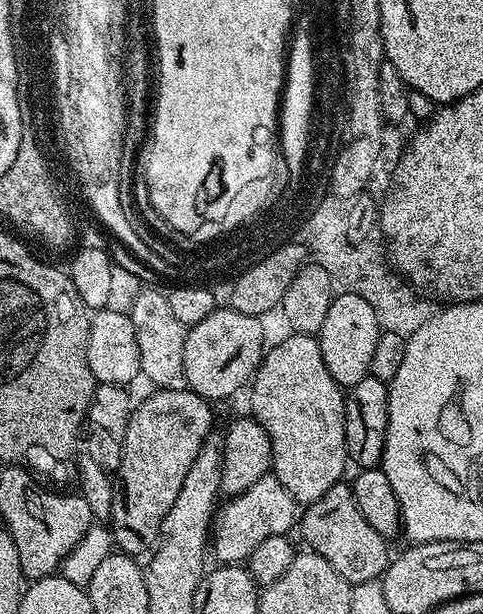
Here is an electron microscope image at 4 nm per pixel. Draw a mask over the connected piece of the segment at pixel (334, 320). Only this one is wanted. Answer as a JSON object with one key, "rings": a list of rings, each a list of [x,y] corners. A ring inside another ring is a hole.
{"rings":[[[335,293],[325,314],[325,321],[317,334],[321,347],[321,359],[325,359],[325,367],[329,367],[329,375],[340,387],[350,387],[361,383],[371,371],[373,351],[377,348],[377,339],[381,330],[377,315],[373,315],[373,307],[361,299],[361,295]]]}

